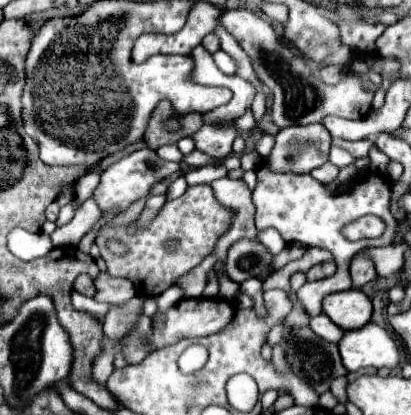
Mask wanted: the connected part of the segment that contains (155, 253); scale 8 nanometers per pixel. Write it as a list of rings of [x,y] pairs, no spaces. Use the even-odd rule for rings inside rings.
[[[200,184],[200,186],[190,186],[180,198],[168,200],[168,202],[160,208],[160,212],[156,214],[156,218],[154,218],[148,226],[144,226],[144,228],[140,228],[140,230],[138,230],[138,228],[130,230],[130,226],[104,226],[104,228],[100,230],[100,234],[98,234],[98,238],[96,238],[96,244],[98,244],[100,254],[102,254],[102,258],[104,258],[106,266],[108,266],[108,272],[110,272],[112,276],[122,276],[122,278],[132,280],[132,282],[134,282],[134,288],[136,288],[136,292],[138,292],[140,296],[156,296],[156,294],[164,292],[166,288],[170,288],[170,284],[172,284],[180,274],[186,274],[188,270],[192,270],[194,266],[198,266],[198,264],[214,250],[216,240],[224,234],[224,230],[226,230],[228,226],[230,226],[230,212],[224,210],[224,208],[216,202],[214,192],[212,192],[212,188],[210,188],[208,184]],[[110,238],[122,240],[122,242],[130,248],[130,252],[128,252],[126,256],[114,256],[114,254],[110,254],[108,248],[106,248],[106,240],[110,240]],[[172,238],[178,240],[178,248],[176,248],[174,252],[166,250],[166,246],[164,246],[164,244],[166,244],[168,240],[172,240]]]

